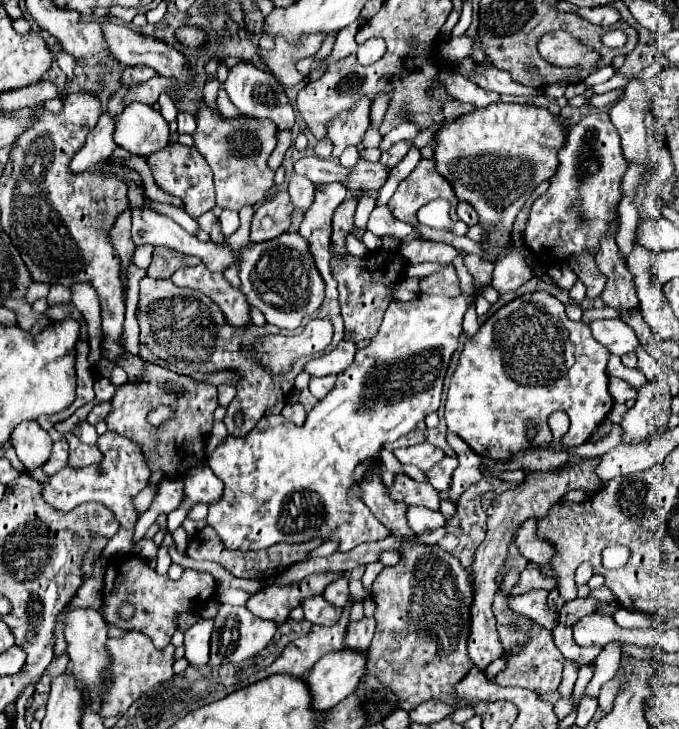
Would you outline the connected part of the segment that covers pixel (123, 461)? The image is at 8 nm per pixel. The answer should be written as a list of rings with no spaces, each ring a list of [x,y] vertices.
[[[107,431],[99,435],[97,447],[103,453],[103,459],[99,463],[93,463],[89,467],[65,465],[55,475],[49,475],[49,479],[43,483],[43,499],[59,511],[71,511],[81,503],[97,501],[103,503],[109,511],[113,511],[119,521],[119,527],[133,529],[139,519],[139,511],[135,509],[133,499],[141,489],[147,487],[147,481],[151,477],[151,469],[145,463],[141,445],[133,443],[133,439],[117,435],[115,431]]]

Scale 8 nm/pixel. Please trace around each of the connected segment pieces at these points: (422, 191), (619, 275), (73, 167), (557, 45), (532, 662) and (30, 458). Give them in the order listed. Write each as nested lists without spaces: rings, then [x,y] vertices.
[[[421,157],[417,167],[411,171],[411,175],[403,183],[399,183],[387,207],[393,213],[393,217],[417,227],[419,225],[417,211],[425,203],[439,199],[439,197],[451,203],[451,219],[457,221],[457,213],[455,213],[457,197],[453,195],[453,187],[449,187],[449,183],[435,171],[433,159]]]
[[[607,235],[607,239],[601,241],[601,249],[595,255],[599,271],[607,277],[605,291],[601,293],[601,299],[607,307],[613,307],[617,311],[633,311],[639,307],[639,299],[633,289],[633,275],[629,273],[625,259],[619,257],[619,247],[615,243],[615,235]]]
[[[101,115],[97,127],[89,133],[85,145],[73,155],[69,163],[69,171],[81,173],[99,161],[107,161],[113,149],[117,147],[113,141],[113,133],[115,133],[115,119],[109,115]]]
[[[551,31],[549,35],[543,35],[537,47],[541,57],[557,67],[595,69],[601,57],[595,49],[583,45],[579,39],[573,39],[567,31]]]
[[[535,625],[531,629],[529,643],[523,645],[523,647],[517,647],[513,651],[509,651],[505,657],[507,657],[507,669],[503,669],[501,673],[497,673],[497,683],[499,685],[513,685],[513,687],[533,689],[539,695],[551,693],[551,691],[555,691],[559,687],[561,673],[563,673],[563,665],[565,665],[565,657],[555,647],[551,631]]]
[[[29,421],[15,427],[11,435],[11,445],[15,447],[17,457],[27,469],[37,469],[49,459],[53,441],[37,421]]]

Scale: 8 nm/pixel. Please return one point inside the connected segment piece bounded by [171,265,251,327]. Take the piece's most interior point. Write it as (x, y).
(231, 301)

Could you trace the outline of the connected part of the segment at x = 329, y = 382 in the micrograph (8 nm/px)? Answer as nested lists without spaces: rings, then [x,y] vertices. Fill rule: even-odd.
[[[327,375],[327,377],[311,377],[309,381],[309,391],[317,397],[323,399],[335,385],[335,375]]]

